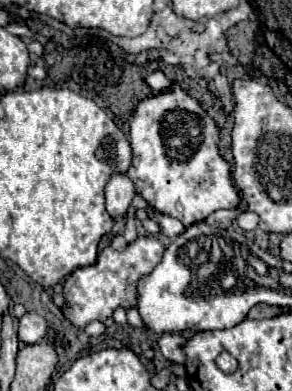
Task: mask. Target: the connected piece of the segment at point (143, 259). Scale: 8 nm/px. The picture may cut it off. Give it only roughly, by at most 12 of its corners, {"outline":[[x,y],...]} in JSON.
{"outline":[[138,236],[106,246],[64,282],[64,316],[78,328],[136,306],[136,282],[164,246]]}

